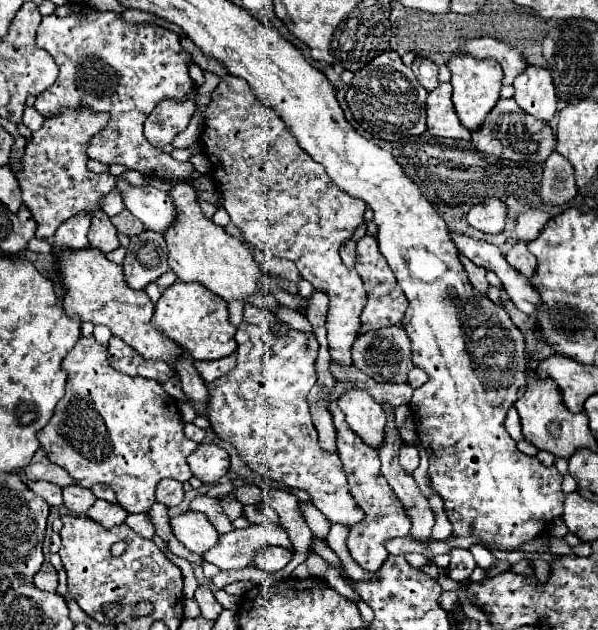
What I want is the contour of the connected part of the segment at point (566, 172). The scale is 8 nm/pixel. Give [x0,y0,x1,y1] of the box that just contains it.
[539,152,577,204]

